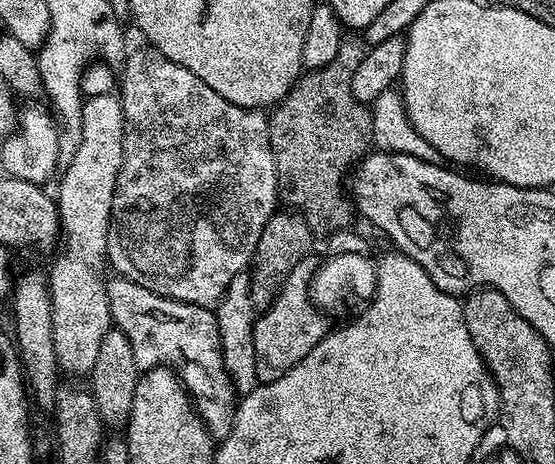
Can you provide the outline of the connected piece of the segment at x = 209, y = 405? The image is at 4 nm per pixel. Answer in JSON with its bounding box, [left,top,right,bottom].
[107,278,239,441]

